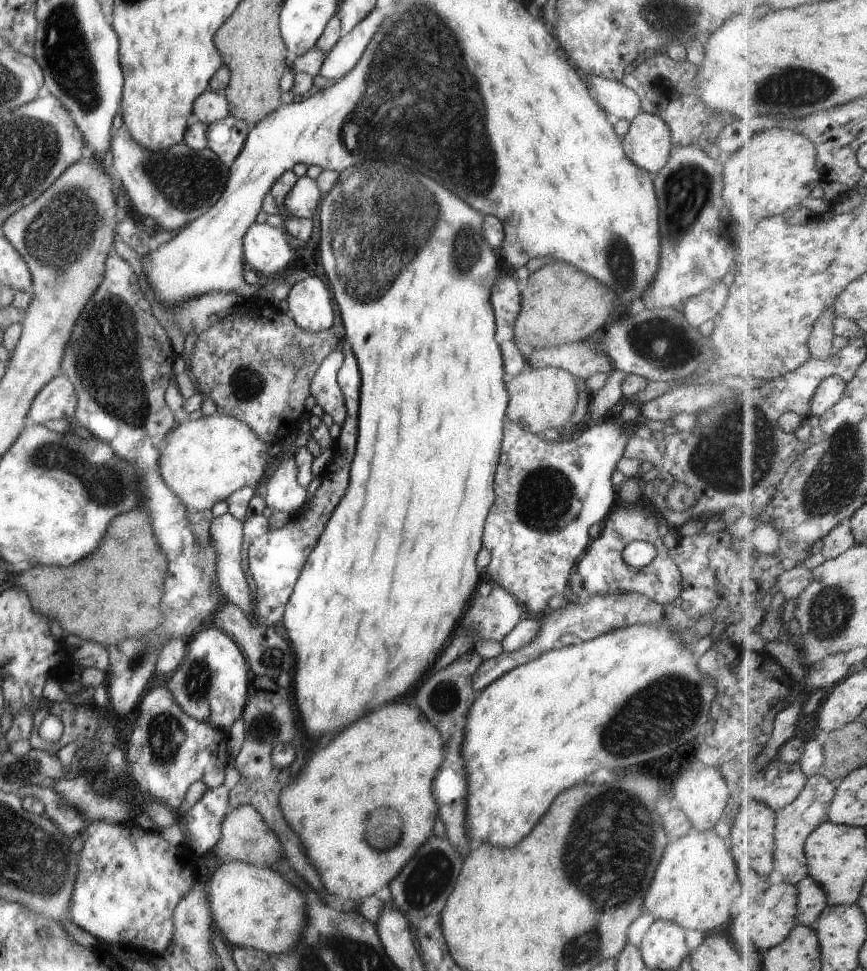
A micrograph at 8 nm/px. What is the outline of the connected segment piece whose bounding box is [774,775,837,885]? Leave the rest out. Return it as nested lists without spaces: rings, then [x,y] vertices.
[[[823,775],[808,777],[808,784],[795,802],[776,811],[775,875],[787,883],[798,885],[810,876],[806,842],[813,832],[830,820],[828,812],[836,797],[836,785]]]

